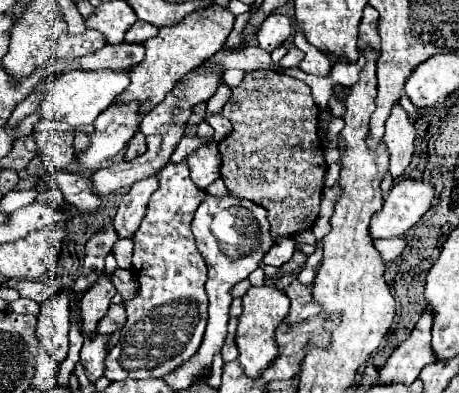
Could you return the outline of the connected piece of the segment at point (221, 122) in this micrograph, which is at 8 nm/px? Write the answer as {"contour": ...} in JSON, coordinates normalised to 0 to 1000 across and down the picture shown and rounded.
{"contour":[[[468,290],[468,295],[455,295],[451,310],[464,321],[466,328],[466,359],[477,364],[499,336],[503,336],[503,316],[499,305],[486,295],[486,290]]]}

